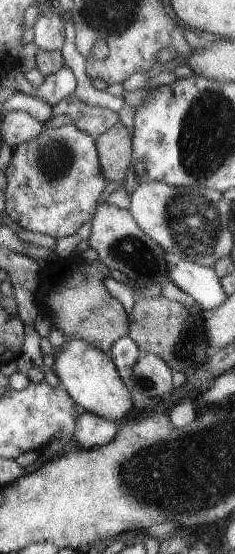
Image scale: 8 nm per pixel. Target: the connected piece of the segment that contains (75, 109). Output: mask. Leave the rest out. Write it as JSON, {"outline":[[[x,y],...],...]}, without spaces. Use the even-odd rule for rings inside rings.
{"outline":[[[74,94],[64,97],[52,106],[51,117],[46,122],[49,127],[73,125],[94,138],[118,121],[117,112],[95,105],[85,105]]]}

